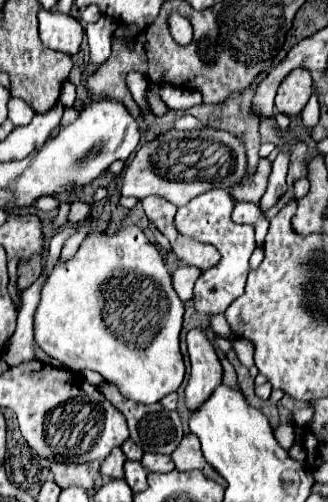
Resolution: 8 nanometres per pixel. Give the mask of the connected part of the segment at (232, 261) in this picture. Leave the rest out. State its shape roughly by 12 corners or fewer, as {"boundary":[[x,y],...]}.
{"boundary":[[222,190],[176,212],[176,230],[208,242],[220,264],[194,286],[200,314],[224,312],[244,294],[254,228],[234,224]]}

